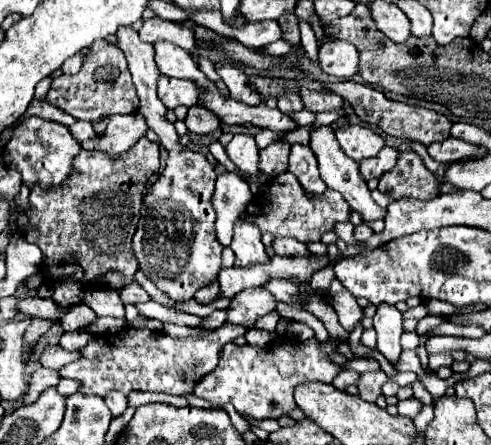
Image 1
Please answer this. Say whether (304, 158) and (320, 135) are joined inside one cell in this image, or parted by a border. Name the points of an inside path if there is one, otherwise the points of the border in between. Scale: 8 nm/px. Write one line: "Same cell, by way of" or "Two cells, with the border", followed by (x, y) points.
Two cells, with the border (309, 145), (312, 148), (313, 154), (315, 154), (316, 156), (321, 178), (328, 187)

